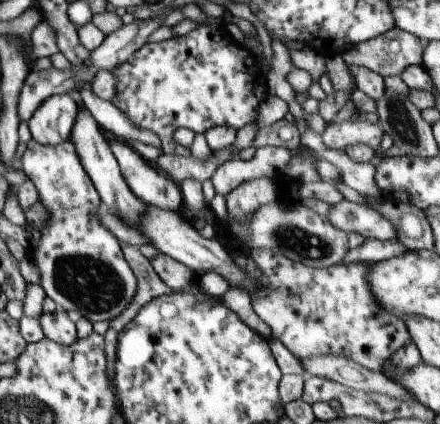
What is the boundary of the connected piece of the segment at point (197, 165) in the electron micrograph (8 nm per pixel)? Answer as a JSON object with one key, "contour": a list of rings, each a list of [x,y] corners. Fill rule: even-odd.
{"contour":[[[232,141],[228,148],[222,148],[222,150],[216,150],[216,152],[212,151],[212,156],[206,158],[206,160],[199,160],[193,155],[185,157],[162,152],[154,164],[176,184],[180,184],[186,179],[204,182],[204,180],[212,178],[221,164],[237,158],[238,152]]]}

